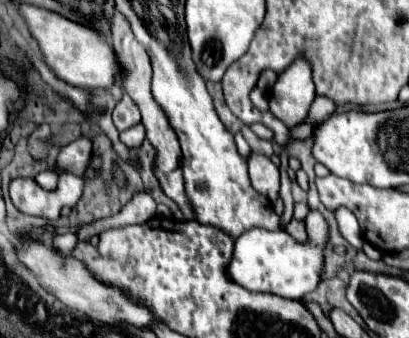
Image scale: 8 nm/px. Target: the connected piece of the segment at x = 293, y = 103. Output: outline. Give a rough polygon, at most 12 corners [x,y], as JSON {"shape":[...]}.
{"shape":[[311,66],[279,74],[269,110],[287,128],[305,122],[315,98]]}

